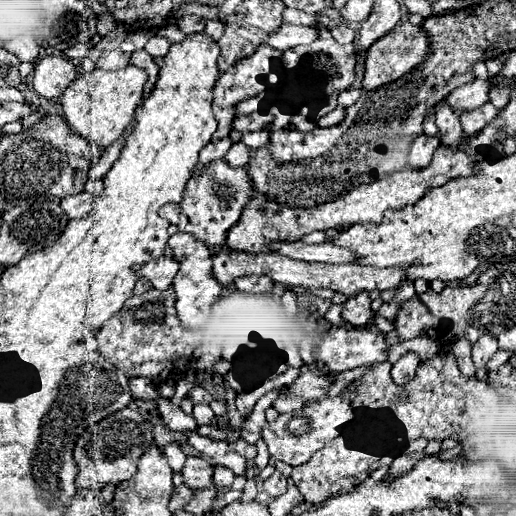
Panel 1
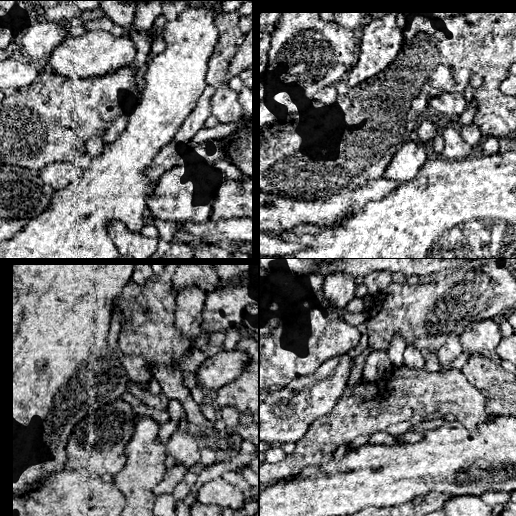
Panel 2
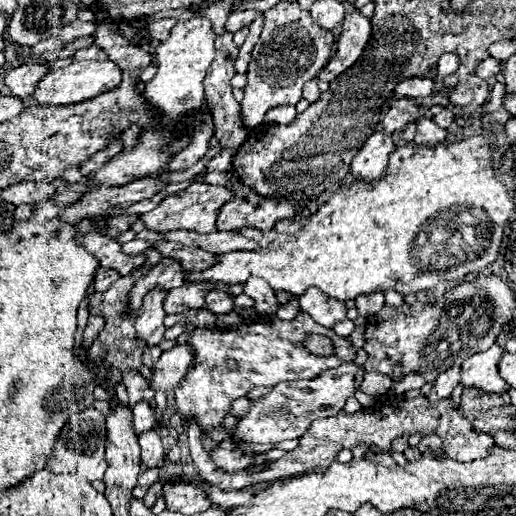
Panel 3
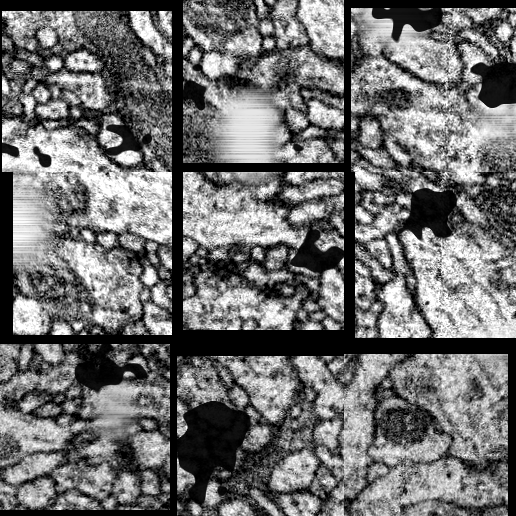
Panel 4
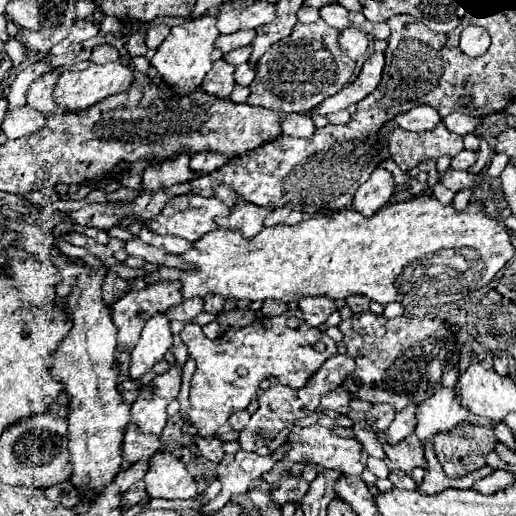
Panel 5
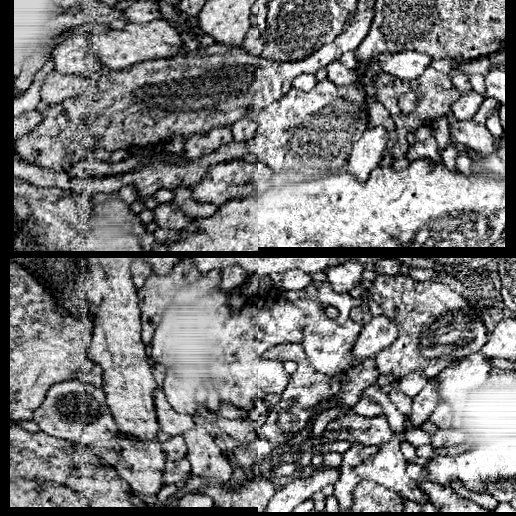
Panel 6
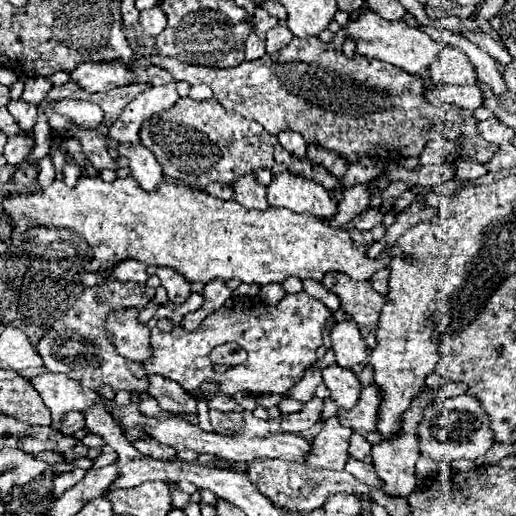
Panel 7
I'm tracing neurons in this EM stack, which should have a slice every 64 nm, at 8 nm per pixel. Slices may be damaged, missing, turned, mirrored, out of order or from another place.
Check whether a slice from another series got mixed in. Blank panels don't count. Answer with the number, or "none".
none

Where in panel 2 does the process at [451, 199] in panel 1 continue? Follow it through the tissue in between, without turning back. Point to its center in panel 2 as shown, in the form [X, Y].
[454, 217]

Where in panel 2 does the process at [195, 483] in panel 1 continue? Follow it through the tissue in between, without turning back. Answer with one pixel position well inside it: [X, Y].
[182, 445]

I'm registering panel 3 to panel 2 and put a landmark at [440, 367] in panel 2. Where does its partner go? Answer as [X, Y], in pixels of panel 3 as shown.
[439, 388]

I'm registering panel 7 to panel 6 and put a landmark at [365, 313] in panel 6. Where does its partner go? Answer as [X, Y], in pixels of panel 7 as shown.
[155, 327]

